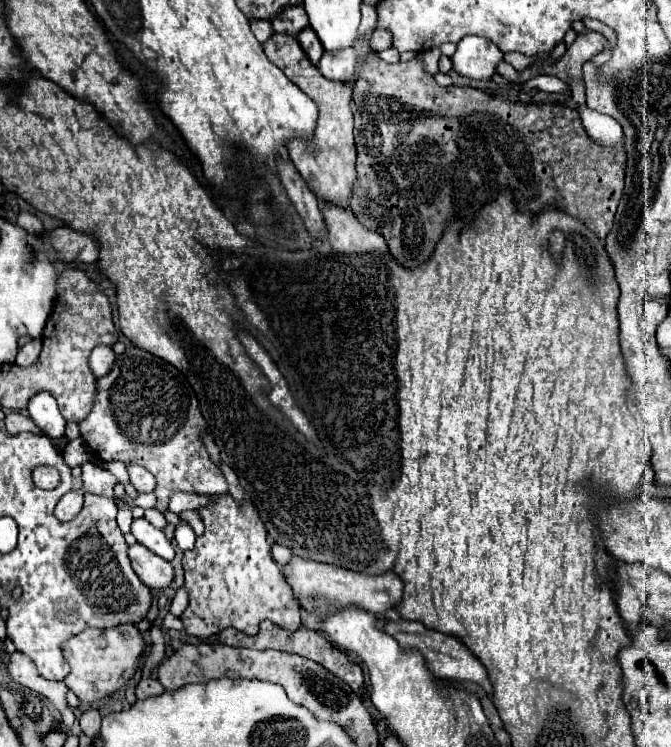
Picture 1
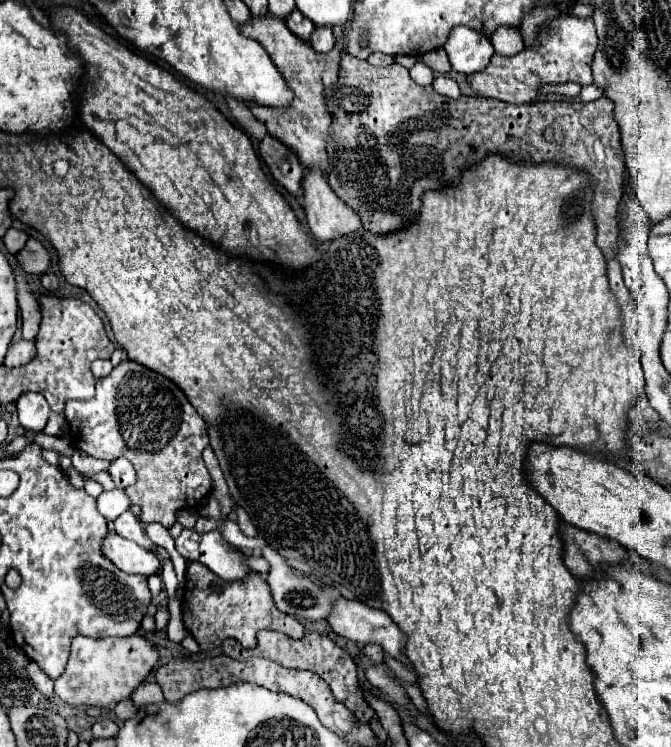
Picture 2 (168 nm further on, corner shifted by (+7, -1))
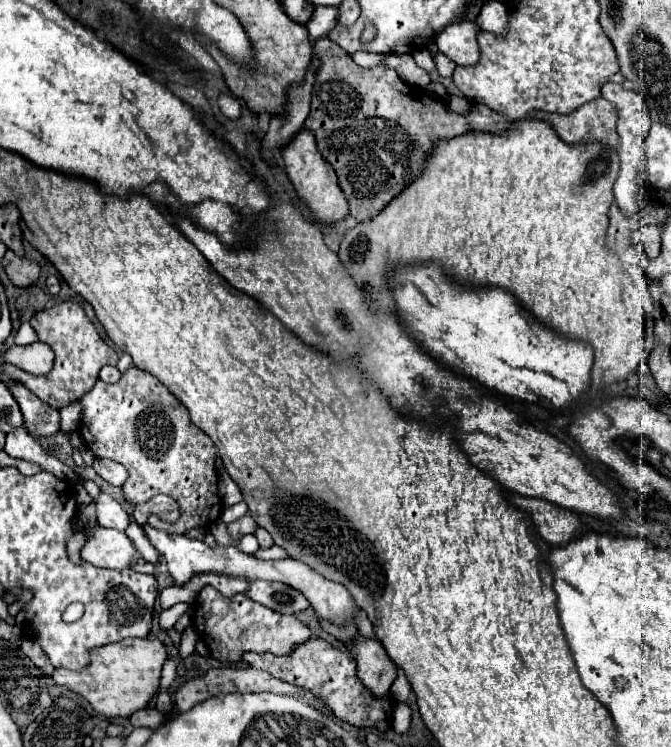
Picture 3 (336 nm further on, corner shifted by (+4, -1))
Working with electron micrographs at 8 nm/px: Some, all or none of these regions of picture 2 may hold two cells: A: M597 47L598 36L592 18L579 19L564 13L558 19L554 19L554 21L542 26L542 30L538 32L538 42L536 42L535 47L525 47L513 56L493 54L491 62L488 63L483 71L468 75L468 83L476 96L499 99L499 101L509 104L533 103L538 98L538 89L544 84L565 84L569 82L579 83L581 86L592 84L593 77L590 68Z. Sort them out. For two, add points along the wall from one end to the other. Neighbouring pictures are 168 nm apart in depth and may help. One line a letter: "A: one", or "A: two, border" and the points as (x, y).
A: one

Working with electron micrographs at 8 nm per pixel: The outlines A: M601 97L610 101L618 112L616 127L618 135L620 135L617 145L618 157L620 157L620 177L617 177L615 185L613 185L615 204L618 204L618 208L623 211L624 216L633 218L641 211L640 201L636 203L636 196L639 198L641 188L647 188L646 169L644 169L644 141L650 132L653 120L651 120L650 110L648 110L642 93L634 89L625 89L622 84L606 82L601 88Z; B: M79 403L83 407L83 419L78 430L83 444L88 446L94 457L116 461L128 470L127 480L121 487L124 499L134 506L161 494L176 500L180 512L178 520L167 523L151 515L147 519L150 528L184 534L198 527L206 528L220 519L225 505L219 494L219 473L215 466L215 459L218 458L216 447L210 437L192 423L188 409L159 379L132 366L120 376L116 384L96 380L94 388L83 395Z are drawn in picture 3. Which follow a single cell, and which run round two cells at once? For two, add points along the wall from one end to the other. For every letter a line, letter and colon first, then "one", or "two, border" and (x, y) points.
A: one
B: one

